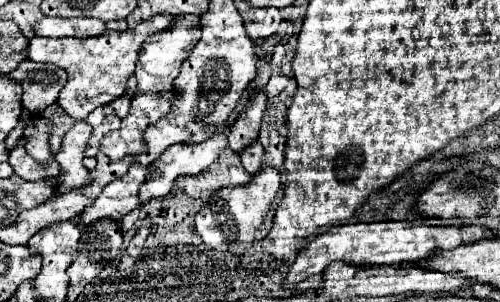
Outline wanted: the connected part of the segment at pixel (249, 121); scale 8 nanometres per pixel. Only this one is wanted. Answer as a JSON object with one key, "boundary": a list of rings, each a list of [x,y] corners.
{"boundary":[[[256,94],[254,100],[246,106],[246,110],[236,120],[236,124],[234,124],[234,128],[232,128],[230,136],[228,136],[230,148],[236,154],[242,154],[244,148],[248,148],[252,142],[256,142],[256,138],[260,134],[264,110],[266,110],[266,96]]]}

